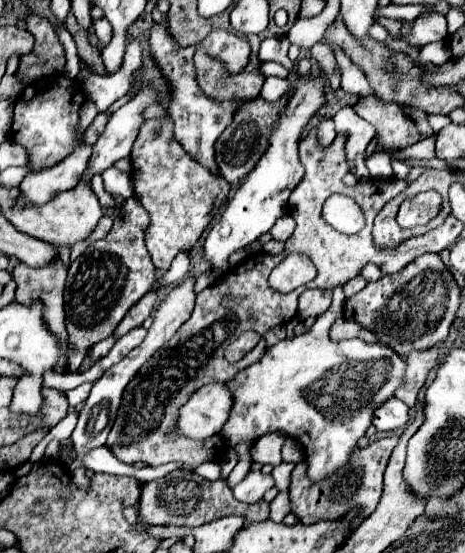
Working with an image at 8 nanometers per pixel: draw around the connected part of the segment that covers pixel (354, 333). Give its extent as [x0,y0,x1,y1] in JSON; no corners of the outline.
[331,319,377,343]

